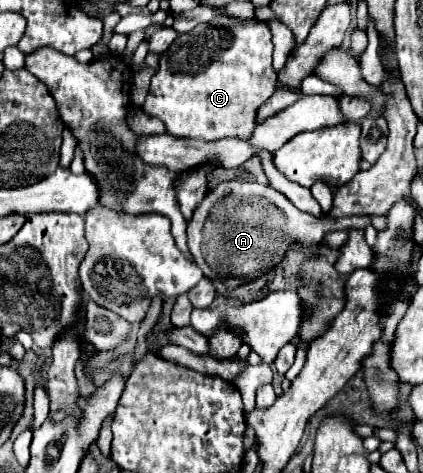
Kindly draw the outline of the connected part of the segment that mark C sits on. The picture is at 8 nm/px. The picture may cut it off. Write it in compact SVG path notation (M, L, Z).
M214 17L208 23L200 23L194 31L182 35L182 43L172 43L172 47L160 55L158 67L142 109L146 115L164 121L168 133L174 137L204 141L250 137L256 127L256 111L270 99L276 85L276 71L272 67L272 33L264 21L258 21L256 25L240 25L228 17Z

